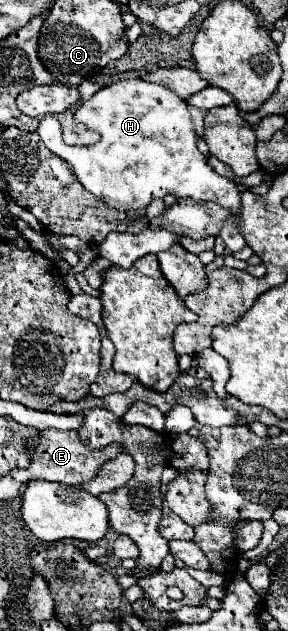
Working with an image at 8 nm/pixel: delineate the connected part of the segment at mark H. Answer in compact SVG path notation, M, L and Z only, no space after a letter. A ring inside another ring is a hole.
M142 79L118 81L108 87L102 87L94 93L88 101L84 101L76 111L74 119L82 121L86 127L98 131L102 139L96 145L80 147L80 145L66 145L62 141L62 127L54 115L48 115L38 125L38 135L42 143L60 159L72 165L78 181L90 191L96 199L104 199L112 209L119 211L146 208L152 200L163 199L166 195L175 194L178 198L190 197L194 201L214 201L222 207L240 207L240 193L234 181L218 175L206 161L206 157L196 149L198 135L192 125L192 117L184 99L180 99L174 91L158 85L148 83Z

